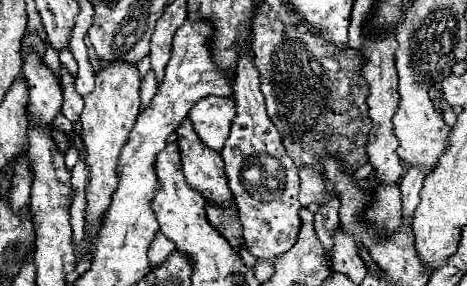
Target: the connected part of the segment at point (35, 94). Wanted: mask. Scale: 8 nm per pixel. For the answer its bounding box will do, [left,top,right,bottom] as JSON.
[23,56,63,124]

